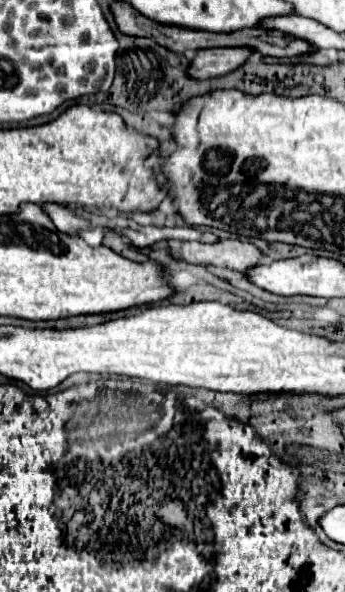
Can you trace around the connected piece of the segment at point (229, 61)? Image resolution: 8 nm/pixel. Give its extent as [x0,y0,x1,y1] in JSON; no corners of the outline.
[189,48,251,80]

